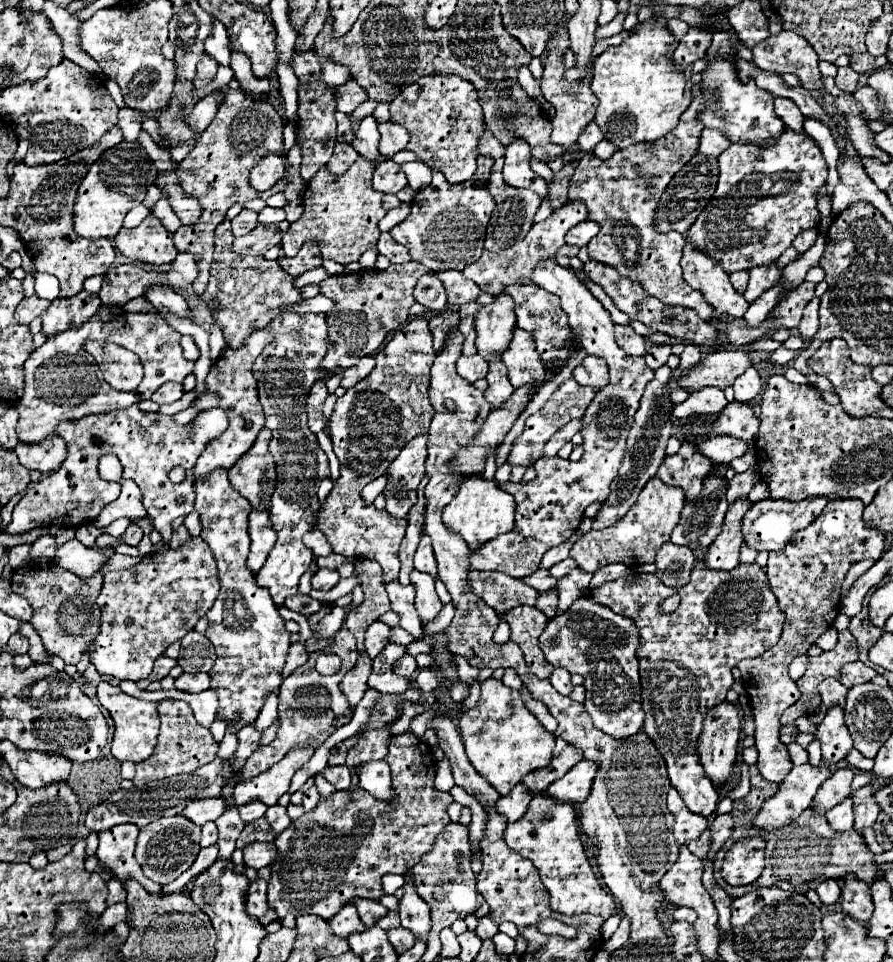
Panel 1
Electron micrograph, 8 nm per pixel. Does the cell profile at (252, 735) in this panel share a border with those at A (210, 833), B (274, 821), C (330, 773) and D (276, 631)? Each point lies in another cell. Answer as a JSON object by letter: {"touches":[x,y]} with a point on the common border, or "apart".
{"A":"apart","B":"apart","C":"apart","D":{"touches":[245,725]}}

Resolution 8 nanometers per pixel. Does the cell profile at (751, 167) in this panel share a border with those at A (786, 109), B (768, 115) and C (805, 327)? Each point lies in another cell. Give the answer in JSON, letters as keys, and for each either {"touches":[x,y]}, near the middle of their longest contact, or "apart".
{"A":{"touches":[793,129]},"B":{"touches":[760,145]},"C":"apart"}

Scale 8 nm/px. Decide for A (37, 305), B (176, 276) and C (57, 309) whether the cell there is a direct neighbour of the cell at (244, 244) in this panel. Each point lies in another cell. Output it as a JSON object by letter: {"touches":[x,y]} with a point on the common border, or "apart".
{"A":"apart","B":"apart","C":"apart"}

